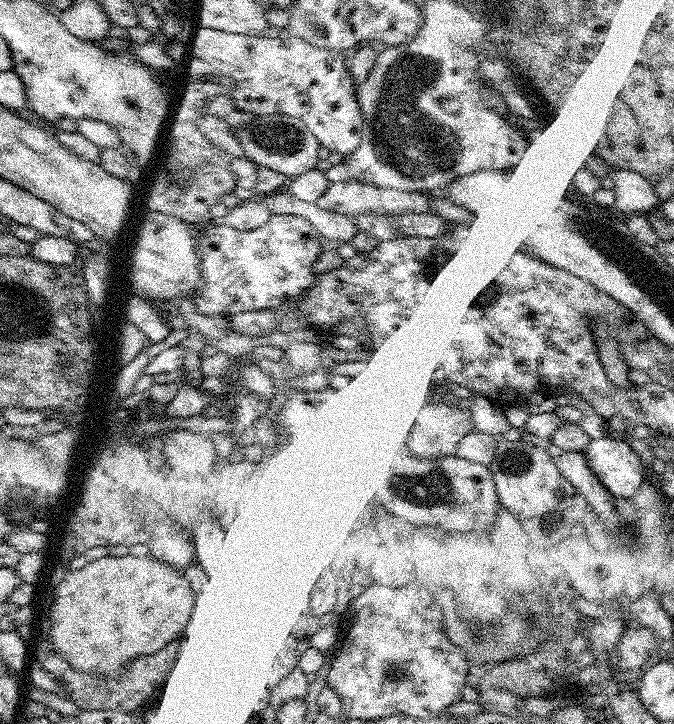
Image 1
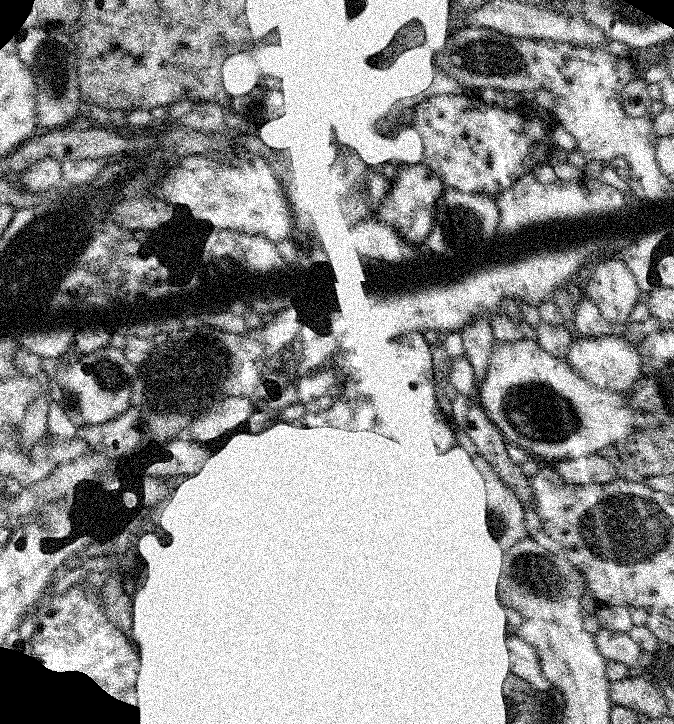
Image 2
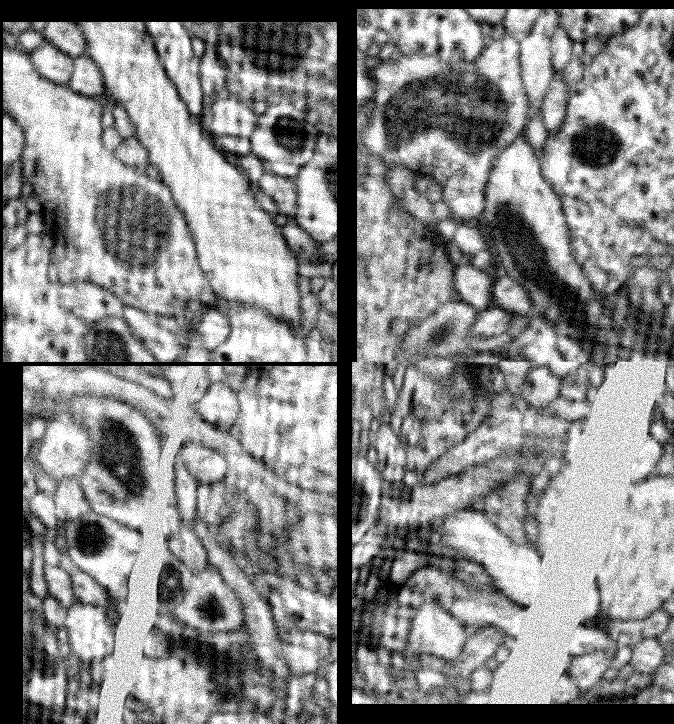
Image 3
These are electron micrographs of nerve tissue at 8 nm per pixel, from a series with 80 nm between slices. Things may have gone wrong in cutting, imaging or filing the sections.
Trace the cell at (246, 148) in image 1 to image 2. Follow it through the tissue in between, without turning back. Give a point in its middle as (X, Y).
(413, 199)

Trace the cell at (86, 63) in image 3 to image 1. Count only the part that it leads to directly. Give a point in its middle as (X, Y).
(6, 91)

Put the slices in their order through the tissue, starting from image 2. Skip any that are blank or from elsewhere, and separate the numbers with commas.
2, 3, 1

